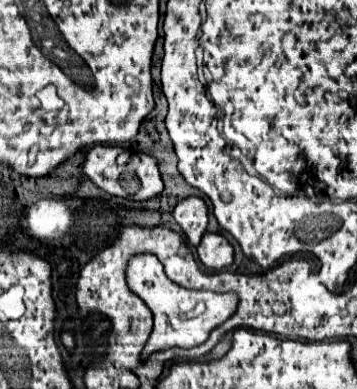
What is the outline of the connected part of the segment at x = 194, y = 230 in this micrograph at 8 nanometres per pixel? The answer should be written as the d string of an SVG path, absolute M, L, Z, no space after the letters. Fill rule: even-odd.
M187 197L175 205L175 221L181 225L191 245L199 245L207 229L207 205L201 197Z

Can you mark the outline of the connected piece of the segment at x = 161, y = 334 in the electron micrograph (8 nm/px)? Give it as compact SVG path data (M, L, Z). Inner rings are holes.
M141 253L129 259L126 269L126 281L129 289L151 309L153 313L153 333L149 341L145 343L141 359L145 361L151 353L171 349L171 347L183 347L191 349L209 337L209 333L225 323L233 315L239 303L237 293L213 293L213 291L197 291L197 289L185 289L177 283L173 283L165 271L161 261L153 253Z

